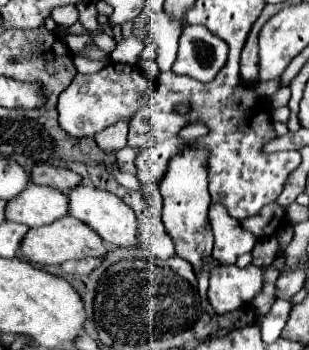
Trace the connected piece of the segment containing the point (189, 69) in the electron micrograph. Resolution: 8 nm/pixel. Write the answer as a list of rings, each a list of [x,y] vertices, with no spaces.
[[[184,26],[172,72],[210,82],[226,64],[226,56],[226,42],[206,30],[206,26]]]

